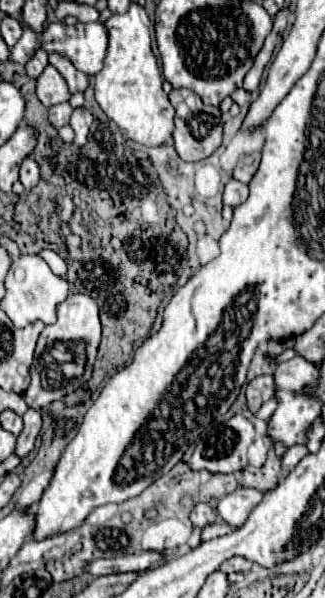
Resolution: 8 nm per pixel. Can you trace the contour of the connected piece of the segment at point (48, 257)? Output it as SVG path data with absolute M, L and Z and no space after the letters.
M43 249L39 255L47 261L47 265L49 265L57 275L65 277L65 273L67 273L67 265L65 265L65 261L63 261L55 251L51 251L51 249Z

